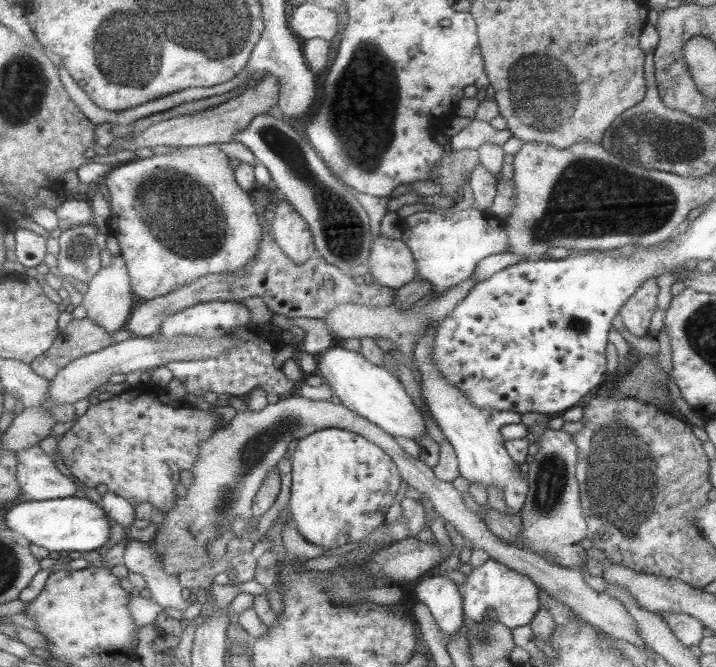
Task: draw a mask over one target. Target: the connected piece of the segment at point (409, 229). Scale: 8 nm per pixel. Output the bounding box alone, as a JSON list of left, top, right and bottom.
[402,207,509,297]

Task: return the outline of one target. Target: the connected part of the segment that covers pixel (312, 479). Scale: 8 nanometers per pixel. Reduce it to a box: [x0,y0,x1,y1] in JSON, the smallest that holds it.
[290,428,402,548]

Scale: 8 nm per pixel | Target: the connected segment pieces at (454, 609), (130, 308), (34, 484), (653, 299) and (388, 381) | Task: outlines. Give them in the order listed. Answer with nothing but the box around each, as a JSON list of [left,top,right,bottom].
[[414,576,464,643],[83,255,138,344],[18,445,78,500],[619,278,658,337],[317,342,428,440]]

